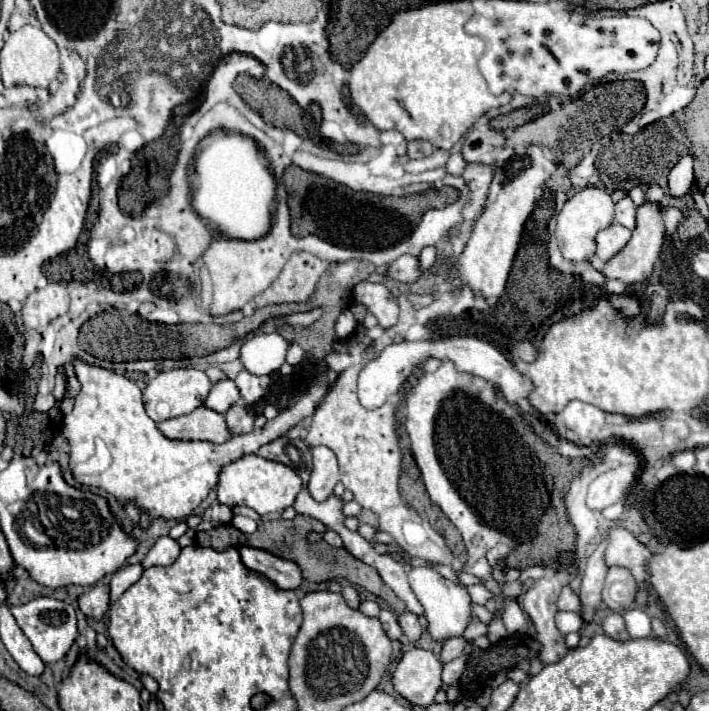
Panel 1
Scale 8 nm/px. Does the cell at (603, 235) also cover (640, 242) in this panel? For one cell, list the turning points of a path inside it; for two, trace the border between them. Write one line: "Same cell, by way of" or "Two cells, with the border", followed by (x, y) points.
Two cells, with the border (606, 262), (610, 261), (610, 258), (613, 258), (626, 246), (632, 237), (632, 231)

